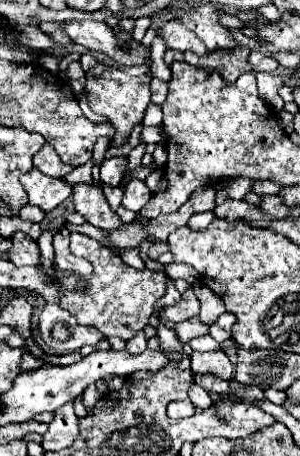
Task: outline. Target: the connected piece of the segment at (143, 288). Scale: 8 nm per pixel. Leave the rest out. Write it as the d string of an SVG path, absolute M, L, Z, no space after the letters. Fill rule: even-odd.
M71 233L71 253L75 257L87 259L93 265L93 275L91 275L91 279L83 279L87 295L81 295L81 291L73 289L73 283L81 283L81 279L73 279L73 275L59 277L59 281L57 281L61 287L59 307L69 311L71 315L75 315L77 323L95 327L105 337L117 335L125 341L131 339L137 331L141 331L149 323L153 305L157 303L157 299L161 299L165 295L167 277L163 273L157 273L151 269L137 271L137 269L129 267L127 263L123 263L123 259L117 253L113 253L109 247L105 247L103 243L99 243L87 235ZM137 305L139 305L139 315L135 311Z

